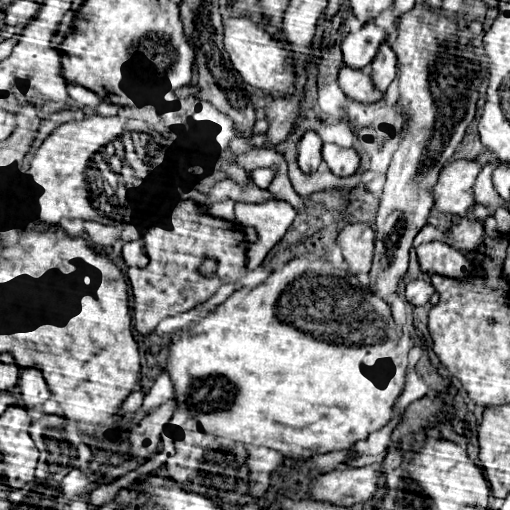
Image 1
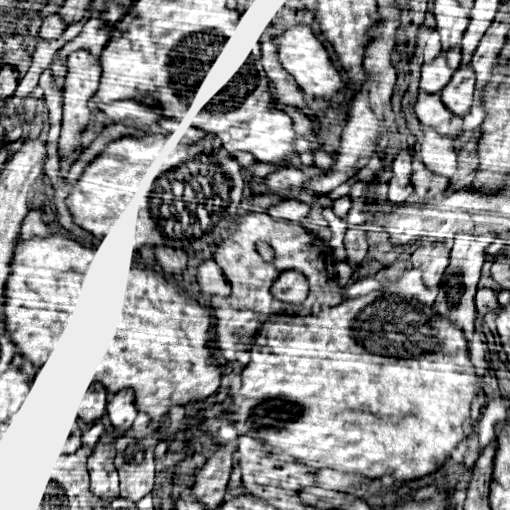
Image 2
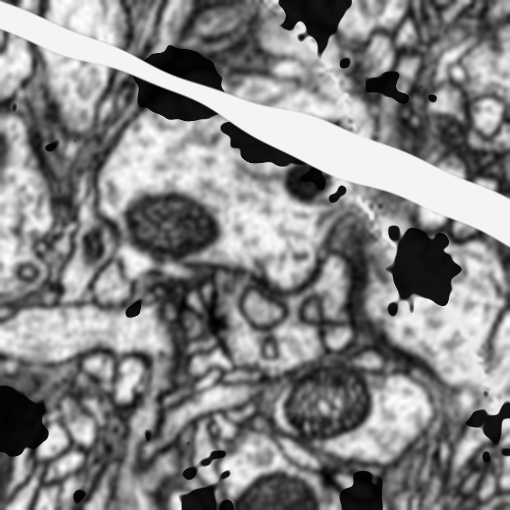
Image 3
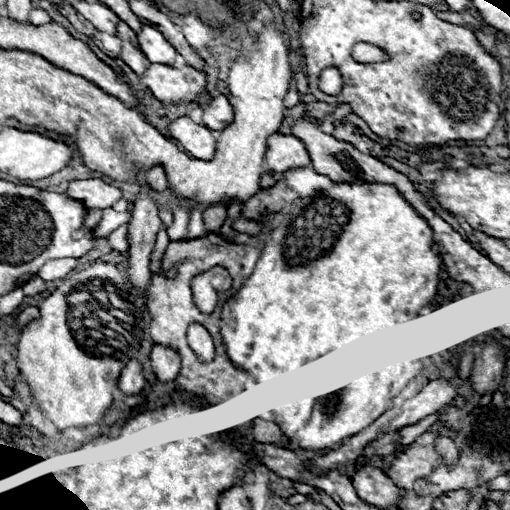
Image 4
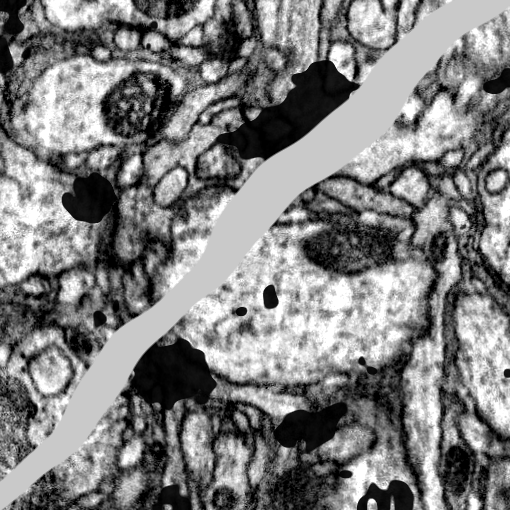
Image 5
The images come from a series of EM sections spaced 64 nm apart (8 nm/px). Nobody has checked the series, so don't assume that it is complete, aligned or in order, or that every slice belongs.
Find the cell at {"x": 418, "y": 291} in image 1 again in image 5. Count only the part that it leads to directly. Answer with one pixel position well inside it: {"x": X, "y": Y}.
{"x": 459, "y": 218}

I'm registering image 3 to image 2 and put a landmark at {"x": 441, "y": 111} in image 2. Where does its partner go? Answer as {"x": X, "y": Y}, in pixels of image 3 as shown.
{"x": 72, "y": 433}

